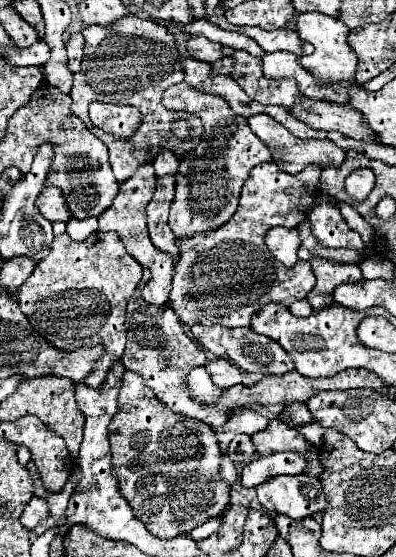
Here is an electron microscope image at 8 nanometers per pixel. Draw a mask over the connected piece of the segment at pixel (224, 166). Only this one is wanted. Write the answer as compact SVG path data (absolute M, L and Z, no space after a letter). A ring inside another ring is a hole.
M185 81L171 85L163 93L163 105L179 111L193 113L203 123L203 135L195 149L187 155L179 157L179 165L221 165L221 169L205 169L205 171L189 171L175 175L175 199L169 211L169 227L175 237L191 237L195 233L209 233L223 225L235 211L241 193L241 183L247 181L249 171L265 161L271 161L271 153L267 145L251 133L245 117L239 117L231 111L223 97L199 93L191 89ZM197 151L197 153L195 153Z

